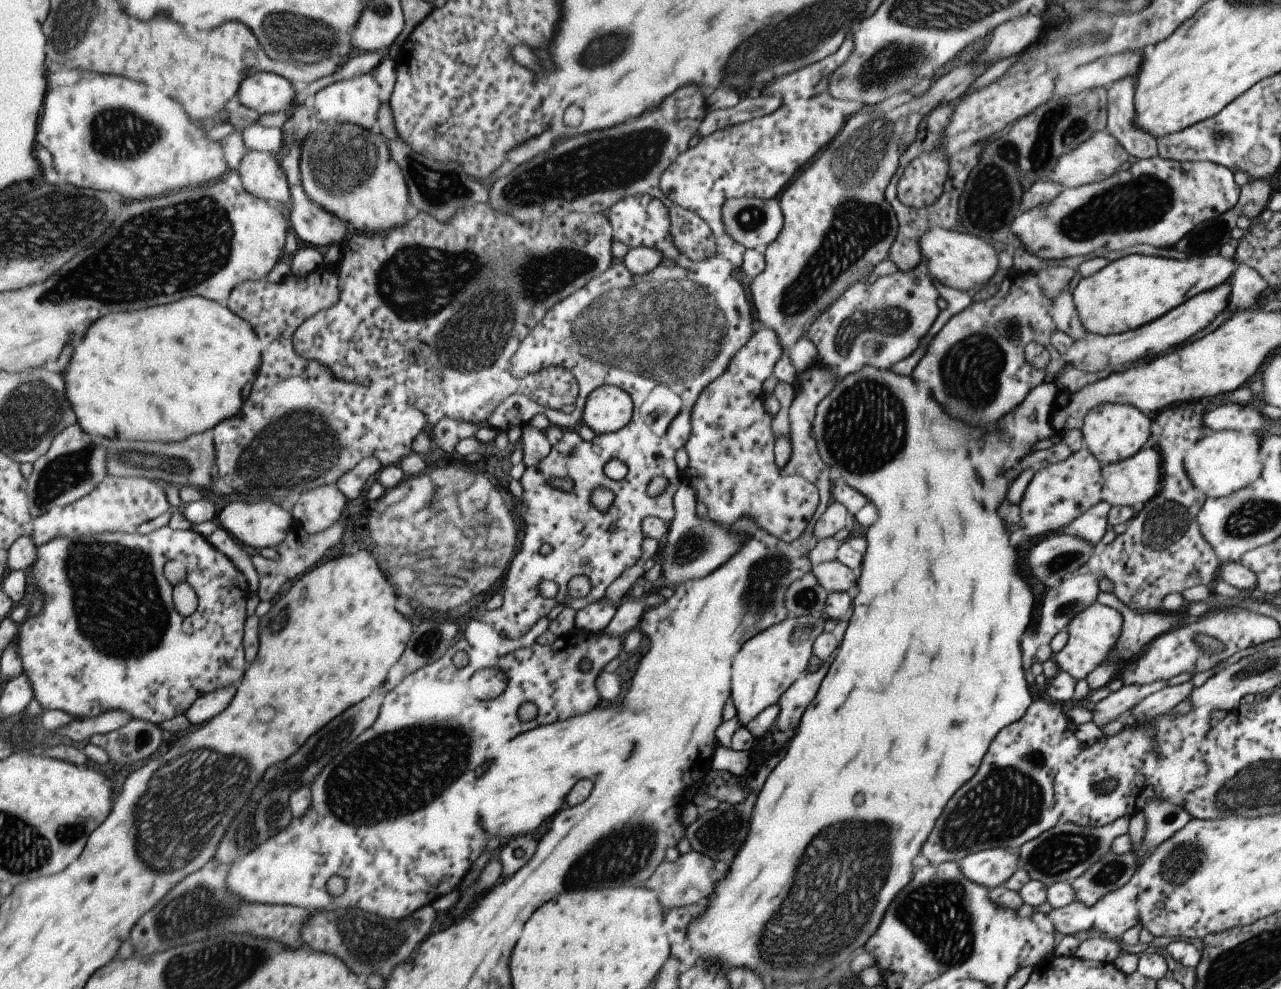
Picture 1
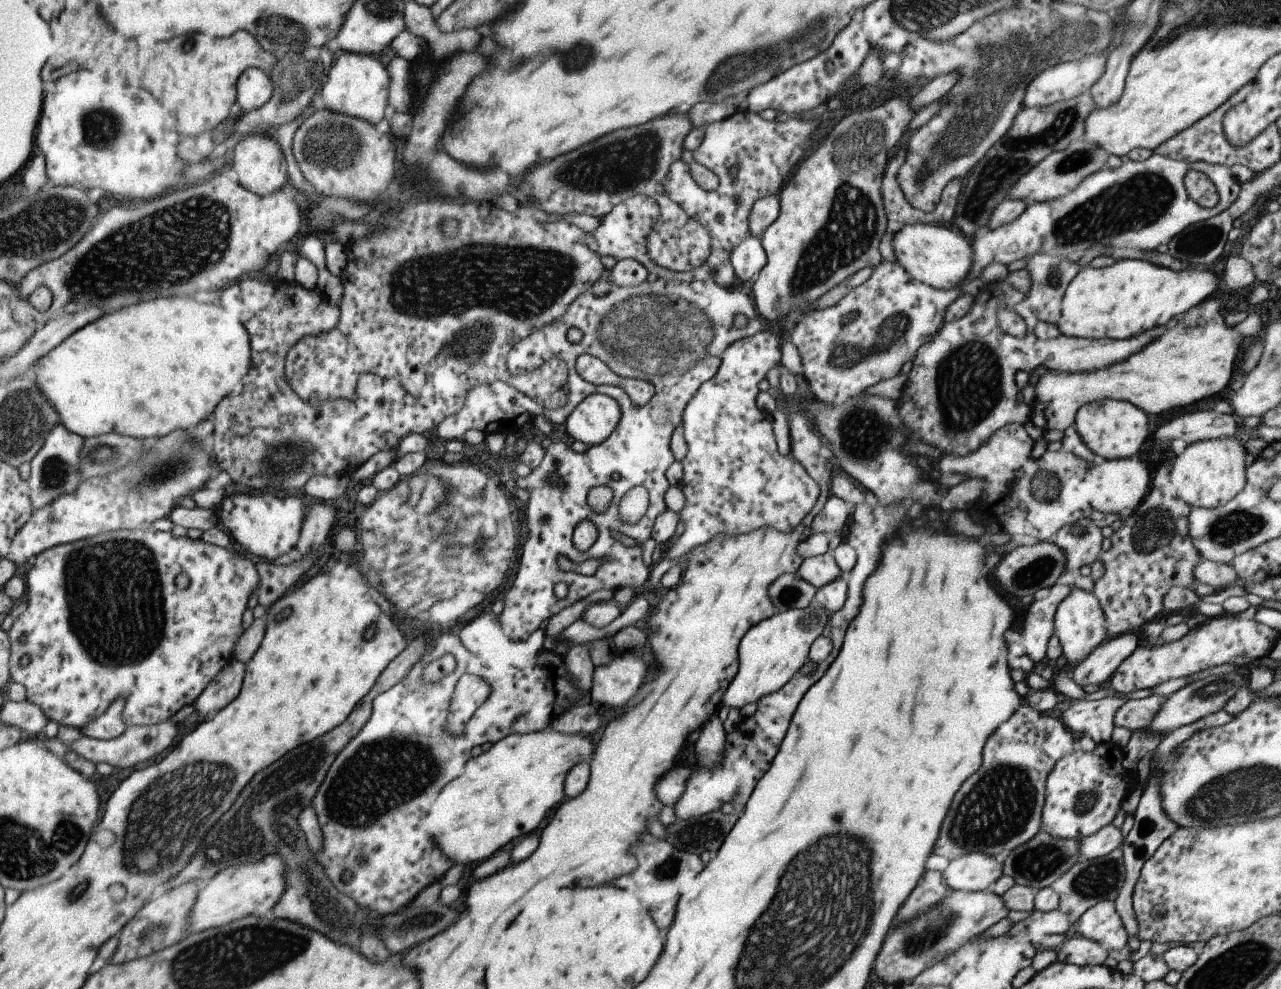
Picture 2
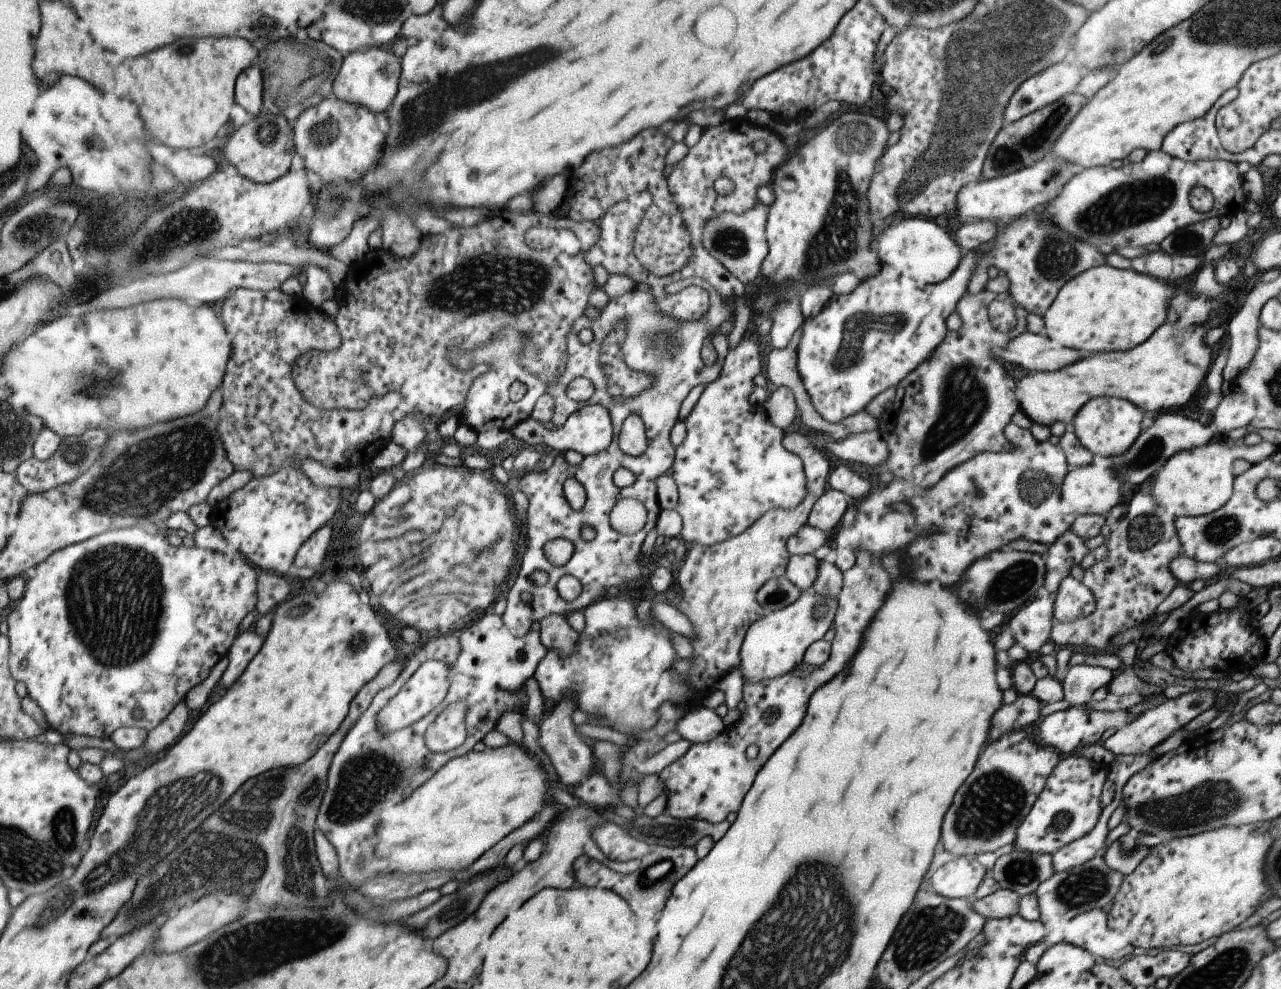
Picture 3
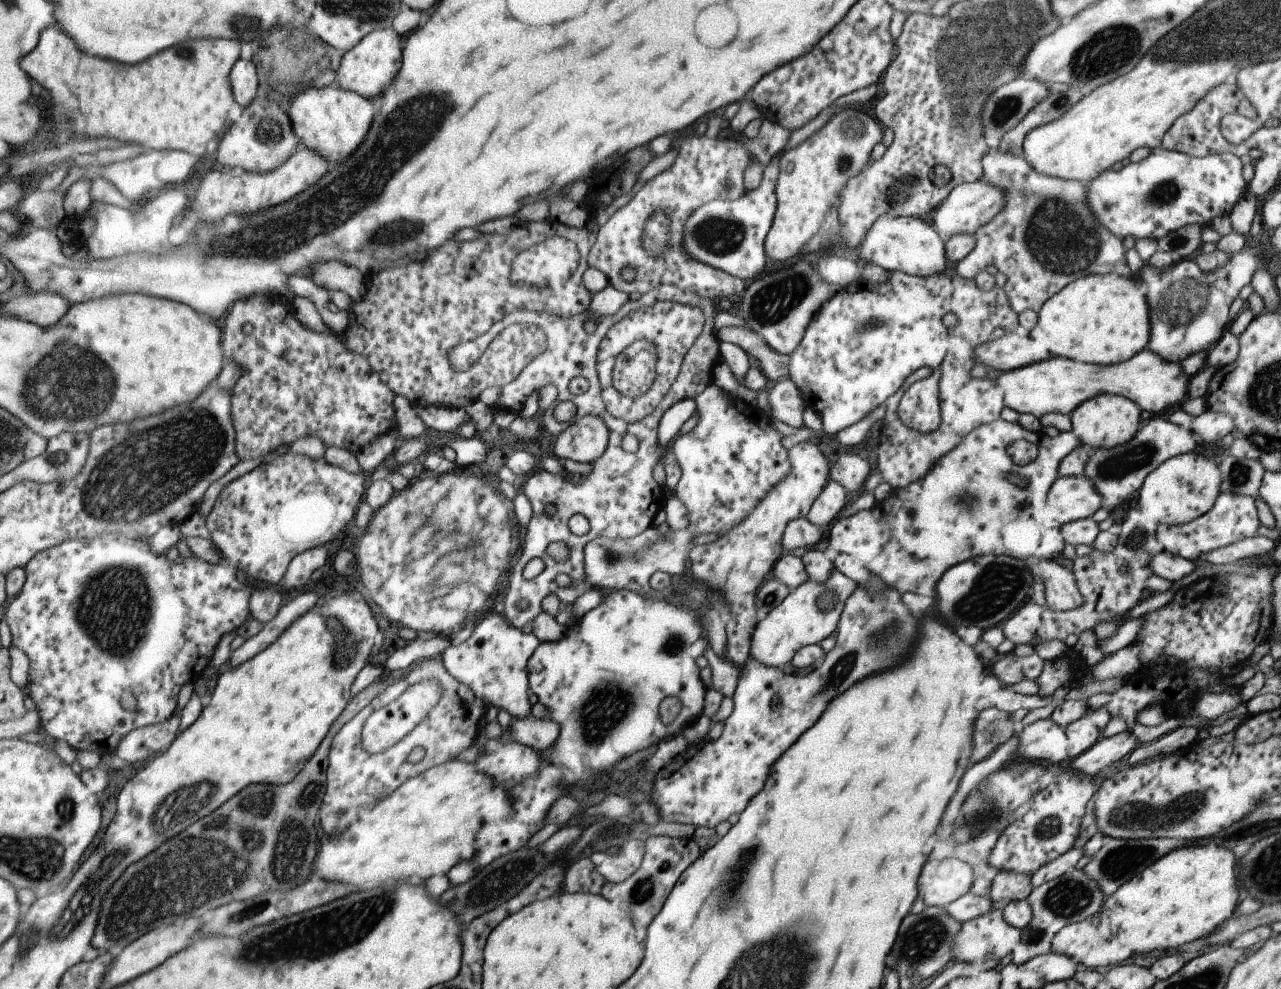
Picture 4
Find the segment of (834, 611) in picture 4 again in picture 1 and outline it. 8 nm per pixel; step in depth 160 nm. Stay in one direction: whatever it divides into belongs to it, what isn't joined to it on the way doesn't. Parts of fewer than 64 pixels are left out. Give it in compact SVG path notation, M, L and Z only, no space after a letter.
M787 616L782 622L759 632L735 656L731 664L730 698L735 707L738 725L745 727L759 712L775 705L779 696L806 670L811 658L813 640L822 634L825 617Z

